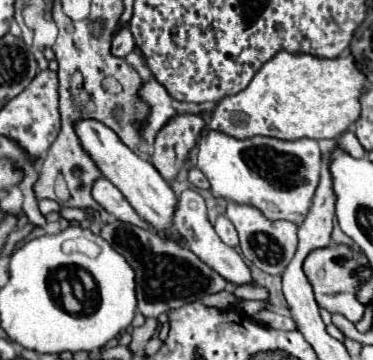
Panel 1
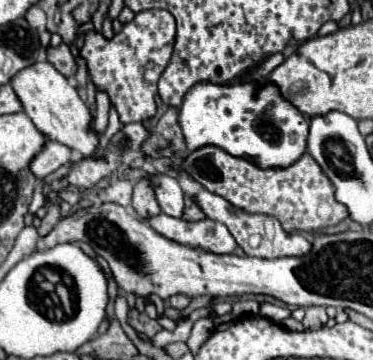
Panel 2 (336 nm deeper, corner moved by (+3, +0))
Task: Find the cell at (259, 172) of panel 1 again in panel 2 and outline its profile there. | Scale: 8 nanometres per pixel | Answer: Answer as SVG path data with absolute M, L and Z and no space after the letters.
M196 83L184 97L180 127L190 151L206 145L220 147L232 157L250 159L260 169L286 169L306 153L308 119L280 97L274 85L258 89L258 83Z

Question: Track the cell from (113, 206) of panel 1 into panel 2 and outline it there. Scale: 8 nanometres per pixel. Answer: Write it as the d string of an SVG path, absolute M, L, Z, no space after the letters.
M158 213L154 217L148 217L146 223L150 223L150 227L160 235L182 245L208 249L212 253L232 253L236 249L236 241L230 235L230 231L222 223L212 219L190 223L184 219L174 219L164 213Z

